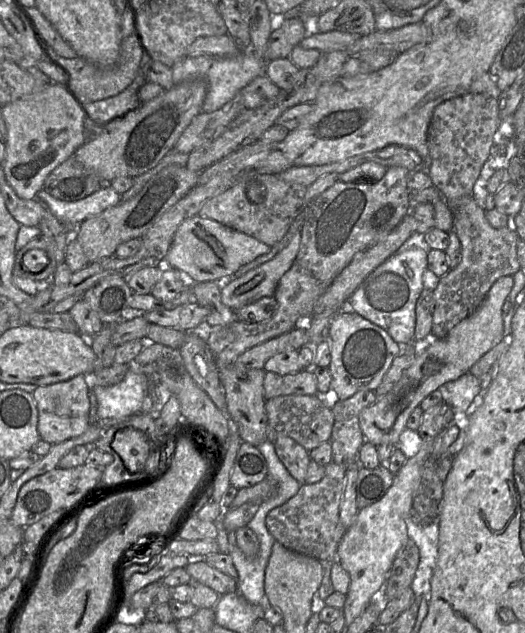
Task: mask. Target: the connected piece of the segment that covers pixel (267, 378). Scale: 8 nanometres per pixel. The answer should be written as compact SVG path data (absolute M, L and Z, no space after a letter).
M312 368L285 375L268 371L264 376L263 388L265 400L283 395L317 395L318 393Z

